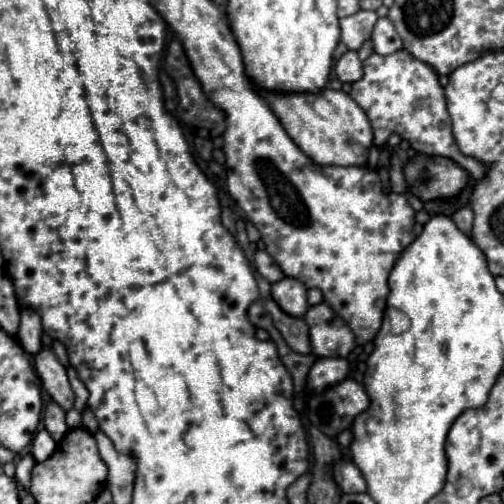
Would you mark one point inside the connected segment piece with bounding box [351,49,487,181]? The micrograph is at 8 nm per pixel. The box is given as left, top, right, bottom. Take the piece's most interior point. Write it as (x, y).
(400, 94)

